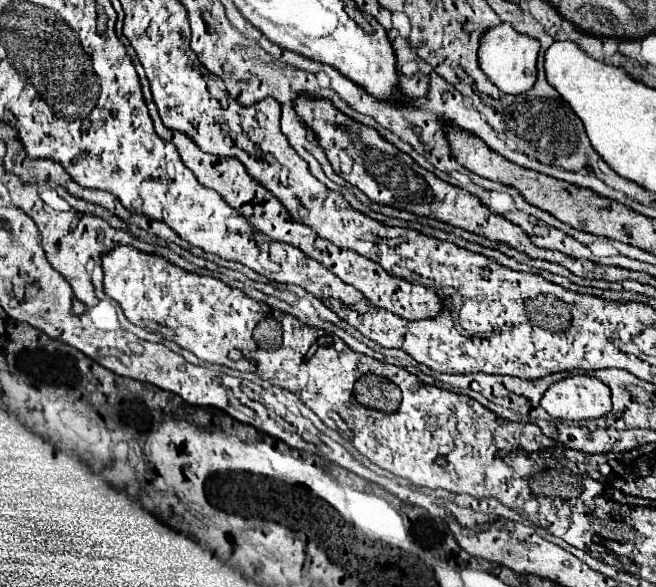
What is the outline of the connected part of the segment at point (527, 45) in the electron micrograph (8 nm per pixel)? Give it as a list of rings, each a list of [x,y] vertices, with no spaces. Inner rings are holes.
[[[506,22],[488,28],[486,32],[482,32],[480,38],[482,40],[478,48],[478,64],[480,70],[490,78],[490,82],[494,82],[506,94],[522,94],[530,90],[536,82],[536,56],[540,50],[538,40],[516,32]]]

